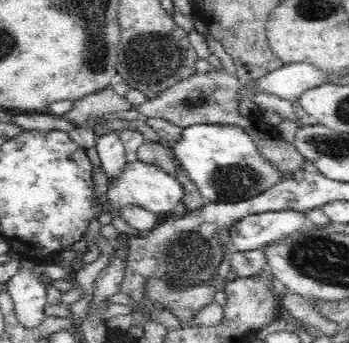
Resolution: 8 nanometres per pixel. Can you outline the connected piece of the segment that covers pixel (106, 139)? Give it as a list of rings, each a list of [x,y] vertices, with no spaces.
[[[115,129],[109,133],[100,133],[96,137],[100,165],[109,182],[119,180],[121,173],[125,170],[125,160],[121,159],[121,141],[119,140],[119,133],[122,131],[123,129]]]

